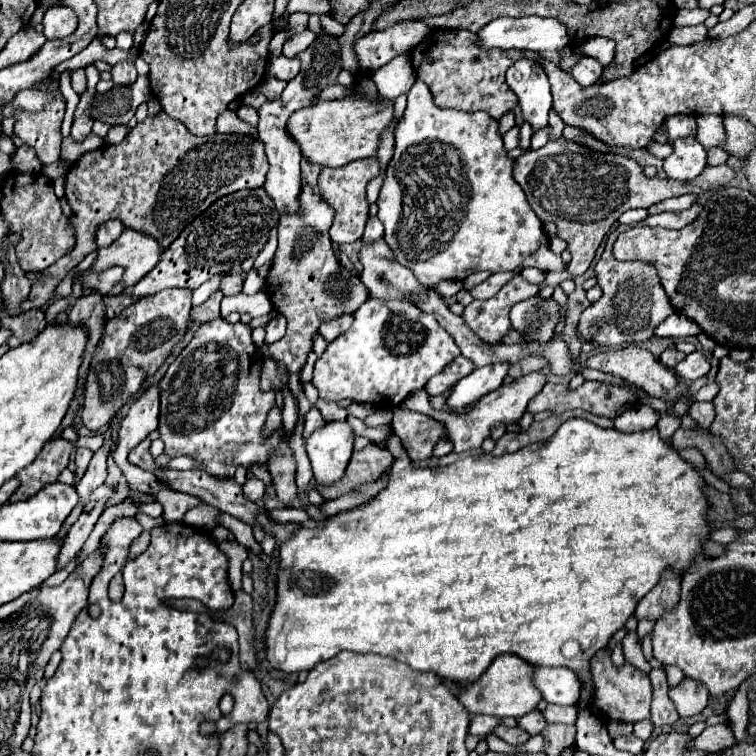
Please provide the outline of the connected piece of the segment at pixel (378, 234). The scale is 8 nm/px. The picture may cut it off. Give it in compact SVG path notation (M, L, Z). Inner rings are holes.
M370 218L368 224L366 224L366 230L364 230L364 236L362 236L362 242L364 244L370 244L370 242L376 242L378 238L382 238L384 234L384 226L378 218Z

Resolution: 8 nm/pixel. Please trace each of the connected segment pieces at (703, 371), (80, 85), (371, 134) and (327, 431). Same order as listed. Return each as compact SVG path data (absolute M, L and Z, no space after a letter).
M696 350L696 352L688 354L674 370L676 370L678 376L682 376L682 378L686 378L686 380L696 380L696 378L708 374L710 364L708 364L706 356Z
M78 68L78 70L68 70L68 74L70 74L70 80L72 80L72 88L74 88L78 94L82 94L82 92L86 90L86 74L84 74L84 70L82 70L82 68Z
M342 98L330 102L318 102L316 106L294 112L288 120L290 136L302 146L302 154L322 166L344 166L352 160L370 158L378 154L382 134L394 122L394 102L378 98L378 102L366 102L366 98Z
M330 422L306 440L306 452L312 462L314 480L318 484L330 486L344 478L352 444L354 432L344 422Z

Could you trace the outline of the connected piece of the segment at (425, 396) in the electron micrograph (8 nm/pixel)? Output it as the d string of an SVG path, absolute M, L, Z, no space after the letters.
M530 372L526 376L520 376L518 380L514 380L512 384L502 384L498 390L486 394L480 398L480 402L476 402L466 414L452 414L452 412L435 410L429 402L429 394L425 390L413 392L406 398L404 405L415 412L428 415L436 420L446 422L446 430L448 430L448 438L454 444L454 452L466 452L466 450L474 450L480 448L480 444L484 442L484 438L490 436L492 428L496 424L516 424L524 412L526 412L526 404L528 400L538 394L538 390L544 386L546 378L540 372Z

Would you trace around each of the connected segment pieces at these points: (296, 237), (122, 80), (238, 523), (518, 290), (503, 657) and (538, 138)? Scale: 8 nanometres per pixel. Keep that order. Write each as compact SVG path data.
M302 180L302 214L282 214L278 224L278 250L274 254L270 274L266 276L266 294L288 320L286 336L270 344L272 358L280 360L290 374L298 374L314 346L314 334L322 322L340 318L342 314L354 314L368 298L368 290L360 276L344 268L332 250L328 230L332 226L334 208L314 192L314 188Z
M120 62L112 68L114 84L130 84L130 82L134 82L134 78L138 78L138 74L136 74L136 68L132 62Z
M220 512L220 525L230 528L232 533L234 533L235 539L240 544L250 547L250 551L255 555L260 556L262 554L262 549L260 545L255 541L252 527L241 520L238 520L234 516L228 516L228 514Z
M520 274L514 276L494 298L488 300L472 300L464 312L462 320L466 326L486 344L500 346L504 336L508 334L510 326L510 308L534 294L540 288L528 284Z
M500 654L474 684L464 686L464 690L458 694L458 700L470 714L522 718L524 714L536 710L538 702L542 700L542 694L538 694L538 688L534 686L534 670L534 666L530 666L526 660L520 660L516 654Z
M548 124L548 126L544 126L544 130L538 130L538 132L534 132L532 134L532 144L530 144L530 148L540 148L542 144L546 144L548 140L550 140L550 132L552 132L552 126Z

